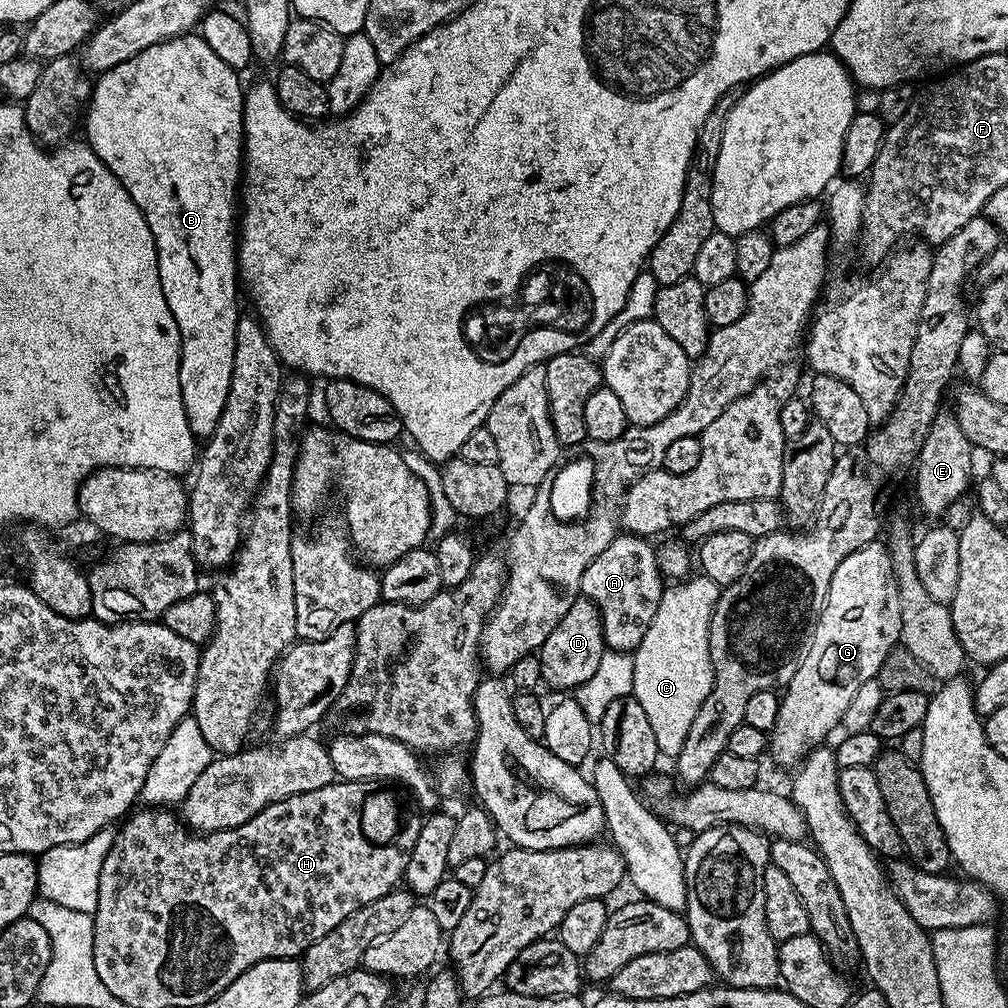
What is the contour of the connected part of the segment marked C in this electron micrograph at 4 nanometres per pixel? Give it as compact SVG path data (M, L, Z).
M694 576L665 587L658 610L632 656L632 695L646 710L646 718L650 718L650 727L654 729L654 742L658 742L664 758L675 758L680 753L686 734L690 734L690 722L694 722L694 714L698 714L712 689L708 627L722 588L709 576Z

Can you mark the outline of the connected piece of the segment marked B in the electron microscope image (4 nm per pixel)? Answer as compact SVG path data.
M181 34L172 40L163 40L146 50L142 50L134 58L126 58L126 62L118 62L110 70L99 73L95 81L91 97L86 105L86 119L82 128L88 131L86 143L92 153L101 160L126 186L130 198L142 210L146 222L150 226L150 234L154 234L156 257L158 258L158 274L162 282L162 294L166 298L166 306L170 306L170 314L174 314L174 322L178 322L180 331L180 385L182 386L182 406L186 410L186 418L193 436L207 438L214 434L214 426L218 418L222 418L222 410L226 406L226 394L230 394L230 374L234 374L234 334L236 333L236 284L238 288L238 236L234 229L238 224L238 189L242 184L242 153L244 151L244 93L240 88L241 73L235 68L226 66L210 46L198 34Z

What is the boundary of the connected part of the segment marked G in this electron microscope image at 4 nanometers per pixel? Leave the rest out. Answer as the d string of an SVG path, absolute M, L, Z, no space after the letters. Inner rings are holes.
M873 542L838 562L838 570L834 570L834 578L830 578L824 608L810 633L798 670L780 696L780 709L770 733L770 756L772 752L778 763L795 765L803 761L813 748L823 745L828 731L843 721L846 706L850 706L850 698L858 694L858 686L879 677L882 662L897 647L901 626L900 587L896 584L896 570L889 549L883 548L880 542Z

